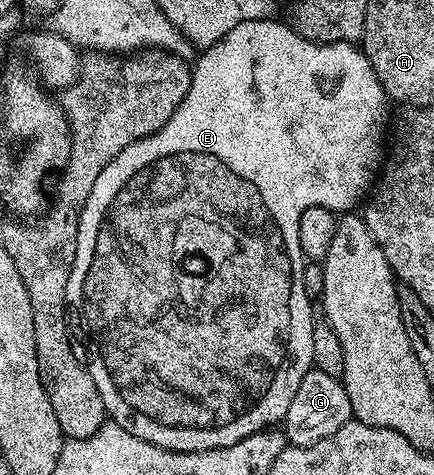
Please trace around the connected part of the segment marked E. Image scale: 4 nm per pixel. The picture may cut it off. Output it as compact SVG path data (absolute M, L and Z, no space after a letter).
M266 18L265 20L249 20L245 24L237 24L237 28L233 28L233 32L226 34L220 42L213 44L208 50L202 51L194 59L191 87L185 100L181 100L177 112L173 112L171 119L160 130L153 132L148 138L142 138L129 144L129 148L125 148L114 160L105 164L105 168L101 172L101 176L97 176L97 184L93 184L93 192L89 192L89 196L85 200L85 208L81 212L81 220L77 228L77 256L73 260L73 268L67 285L67 304L74 321L75 318L79 321L79 334L83 337L84 348L87 349L87 358L85 354L87 371L89 376L93 376L93 384L97 384L97 392L101 392L101 400L105 404L110 421L125 428L125 432L129 432L141 440L149 440L149 444L157 444L166 450L212 450L222 446L232 446L249 436L274 427L286 419L289 404L293 404L293 396L297 396L297 388L301 388L301 380L313 368L313 324L316 319L311 315L313 302L312 299L305 296L305 284L303 283L305 259L301 252L301 244L297 240L297 224L301 220L301 212L305 212L305 208L317 208L318 206L336 212L354 211L368 197L385 158L383 129L386 126L388 129L389 126L389 118L387 122L389 99L387 93L381 88L381 80L377 80L377 72L373 72L373 64L369 64L362 49L349 42L310 42L307 38L302 38L296 30L291 29L286 21L279 21Z

